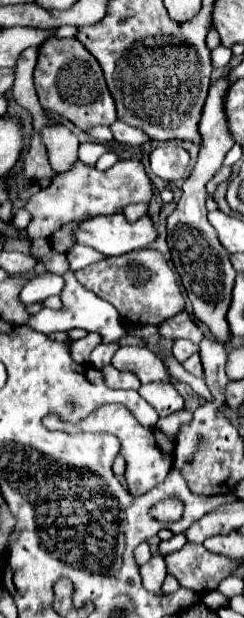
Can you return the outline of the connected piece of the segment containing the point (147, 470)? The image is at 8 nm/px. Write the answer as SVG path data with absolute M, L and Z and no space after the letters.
M102 405L100 409L96 409L88 419L84 419L82 423L66 423L56 415L46 415L44 417L44 425L48 429L58 429L58 431L66 431L66 433L84 433L84 431L100 431L100 433L112 433L120 439L120 455L126 459L126 483L128 483L128 491L132 495L144 495L148 493L154 485L162 483L172 467L174 461L174 443L158 429L148 429L142 427L136 417L124 407L124 405Z

